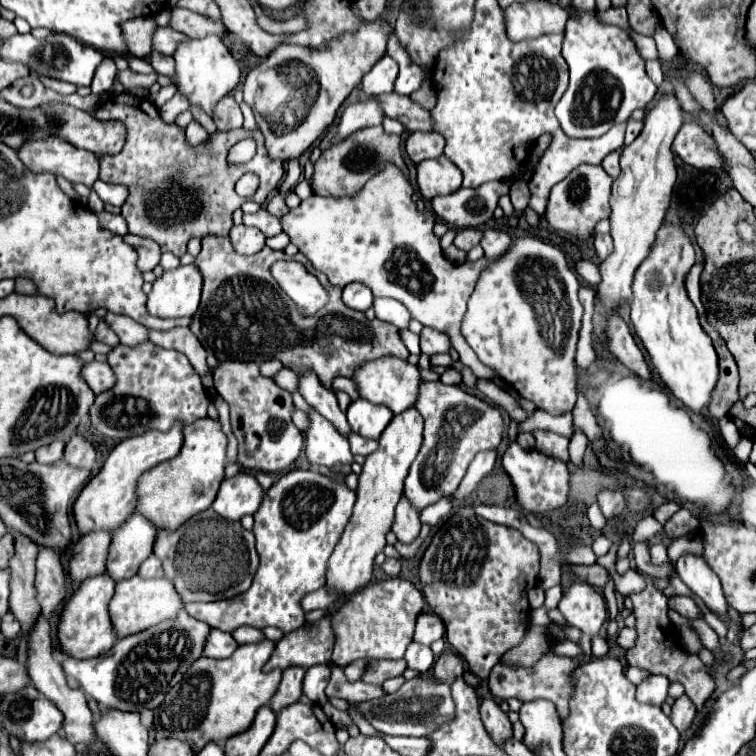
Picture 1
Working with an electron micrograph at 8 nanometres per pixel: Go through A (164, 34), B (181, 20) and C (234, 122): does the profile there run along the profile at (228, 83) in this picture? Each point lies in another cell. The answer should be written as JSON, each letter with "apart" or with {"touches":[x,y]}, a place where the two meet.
{"A":{"touches":[179,45]},"B":{"touches":[207,35]},"C":{"touches":[218,102]}}

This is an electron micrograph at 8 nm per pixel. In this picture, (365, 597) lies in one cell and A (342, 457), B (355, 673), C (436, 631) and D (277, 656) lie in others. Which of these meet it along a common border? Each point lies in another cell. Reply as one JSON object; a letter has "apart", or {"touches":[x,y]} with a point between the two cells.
{"A":"apart","B":{"touches":[356,660]},"C":{"touches":[414,625]},"D":{"touches":[333,637]}}

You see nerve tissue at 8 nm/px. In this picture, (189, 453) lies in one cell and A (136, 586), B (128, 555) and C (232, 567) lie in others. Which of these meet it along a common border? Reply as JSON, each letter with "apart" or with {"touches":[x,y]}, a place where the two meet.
{"A":"apart","B":{"touches":[147,519]},"C":{"touches":[184,522]}}

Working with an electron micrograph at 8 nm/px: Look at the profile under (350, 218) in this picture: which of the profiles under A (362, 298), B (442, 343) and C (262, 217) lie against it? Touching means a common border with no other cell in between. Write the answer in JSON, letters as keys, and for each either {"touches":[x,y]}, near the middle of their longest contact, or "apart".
{"A":{"touches":[363,284]},"B":{"touches":[440,331]},"C":{"touches":[281,224]}}

